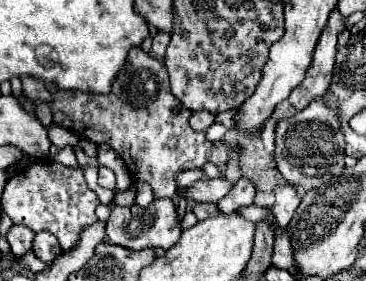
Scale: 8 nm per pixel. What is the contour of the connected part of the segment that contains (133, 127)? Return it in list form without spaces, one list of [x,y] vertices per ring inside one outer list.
[[[132,47],[126,59],[126,65],[122,67],[122,71],[118,71],[118,75],[114,77],[112,89],[108,95],[100,95],[100,93],[82,93],[82,91],[70,91],[70,93],[62,93],[60,89],[50,91],[42,81],[34,79],[34,77],[22,77],[22,91],[36,99],[42,101],[46,99],[46,103],[50,105],[52,113],[54,113],[54,121],[62,127],[66,127],[68,131],[80,129],[82,127],[82,135],[96,141],[96,143],[108,143],[126,163],[126,169],[130,171],[134,181],[146,181],[152,189],[154,189],[154,197],[174,197],[178,191],[176,185],[176,175],[186,171],[186,169],[196,169],[202,167],[204,163],[216,163],[226,165],[228,163],[228,147],[220,143],[210,143],[206,141],[204,133],[194,131],[188,125],[188,117],[192,111],[188,111],[172,93],[170,93],[170,85],[168,85],[168,73],[166,67],[162,65],[162,61],[158,61],[156,57],[152,57],[150,53],[142,51],[142,47]]]

